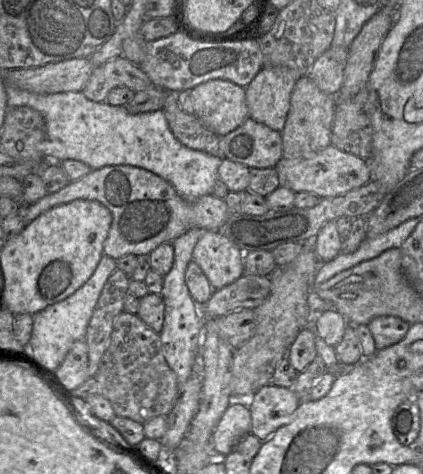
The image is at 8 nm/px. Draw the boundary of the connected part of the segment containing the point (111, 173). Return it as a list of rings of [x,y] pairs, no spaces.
[[[113,165],[92,169],[89,174],[71,181],[59,191],[24,206],[24,228],[42,213],[78,199],[98,201],[111,212],[112,223],[103,251],[104,255],[115,260],[129,254],[149,256],[160,244],[172,243],[192,228],[217,231],[230,215],[224,199],[209,194],[189,202],[169,182],[149,170],[129,165]]]

